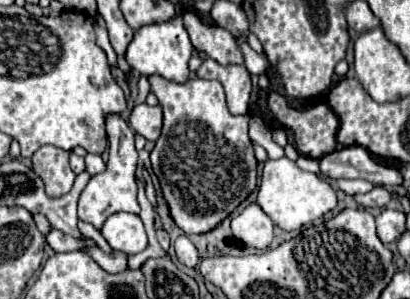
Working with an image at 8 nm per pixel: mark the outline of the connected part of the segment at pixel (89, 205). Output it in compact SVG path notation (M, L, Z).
M111 113L105 115L105 127L107 127L107 137L109 137L109 161L107 169L99 175L93 175L89 183L85 185L81 197L79 197L79 219L95 225L101 229L103 221L119 211L127 213L139 213L139 203L137 203L137 183L135 183L135 169L137 169L137 151L133 145L133 129L127 125L121 115Z

